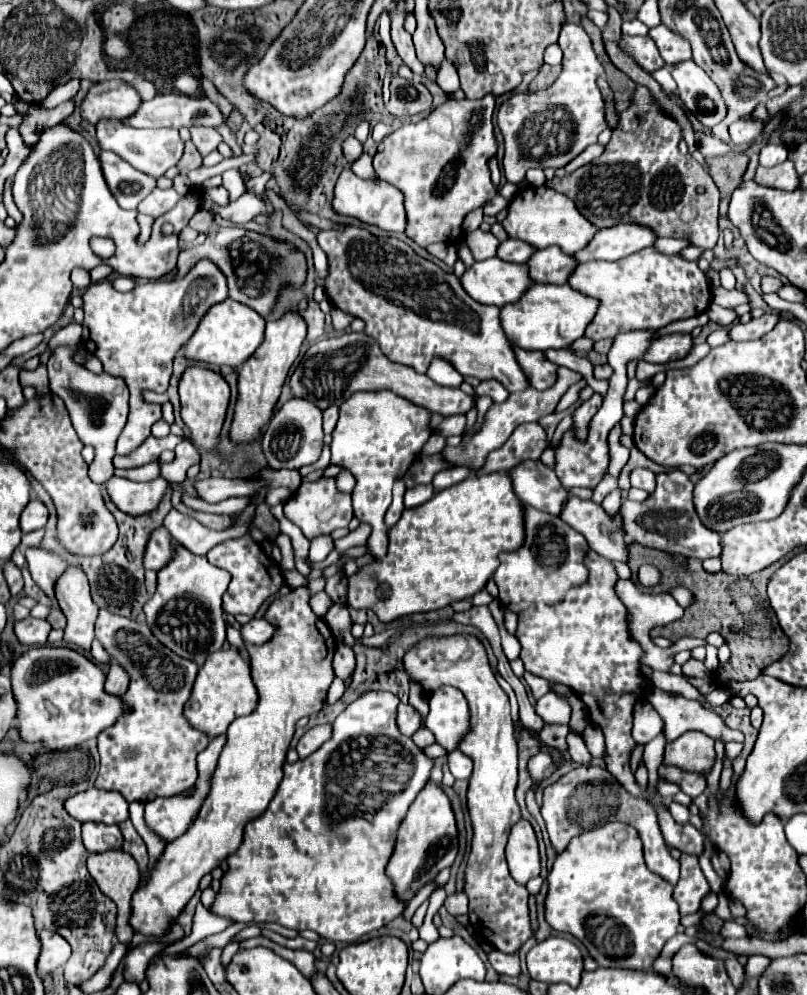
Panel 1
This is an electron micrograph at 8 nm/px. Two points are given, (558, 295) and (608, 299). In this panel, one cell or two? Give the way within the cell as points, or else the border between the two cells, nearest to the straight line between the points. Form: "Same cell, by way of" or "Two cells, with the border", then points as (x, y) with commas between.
Two cells, with the border (567, 283), (573, 290), (582, 292), (587, 296), (592, 296), (599, 301), (595, 317), (587, 326), (584, 335)

